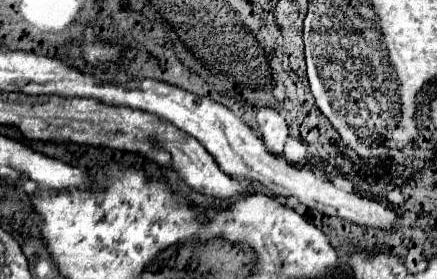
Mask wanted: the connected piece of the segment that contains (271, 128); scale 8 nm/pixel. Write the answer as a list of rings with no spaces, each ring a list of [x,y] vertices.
[[[260,108],[258,126],[260,126],[262,142],[268,148],[268,152],[280,156],[284,150],[284,144],[288,140],[288,126],[286,126],[284,118],[272,108]]]

